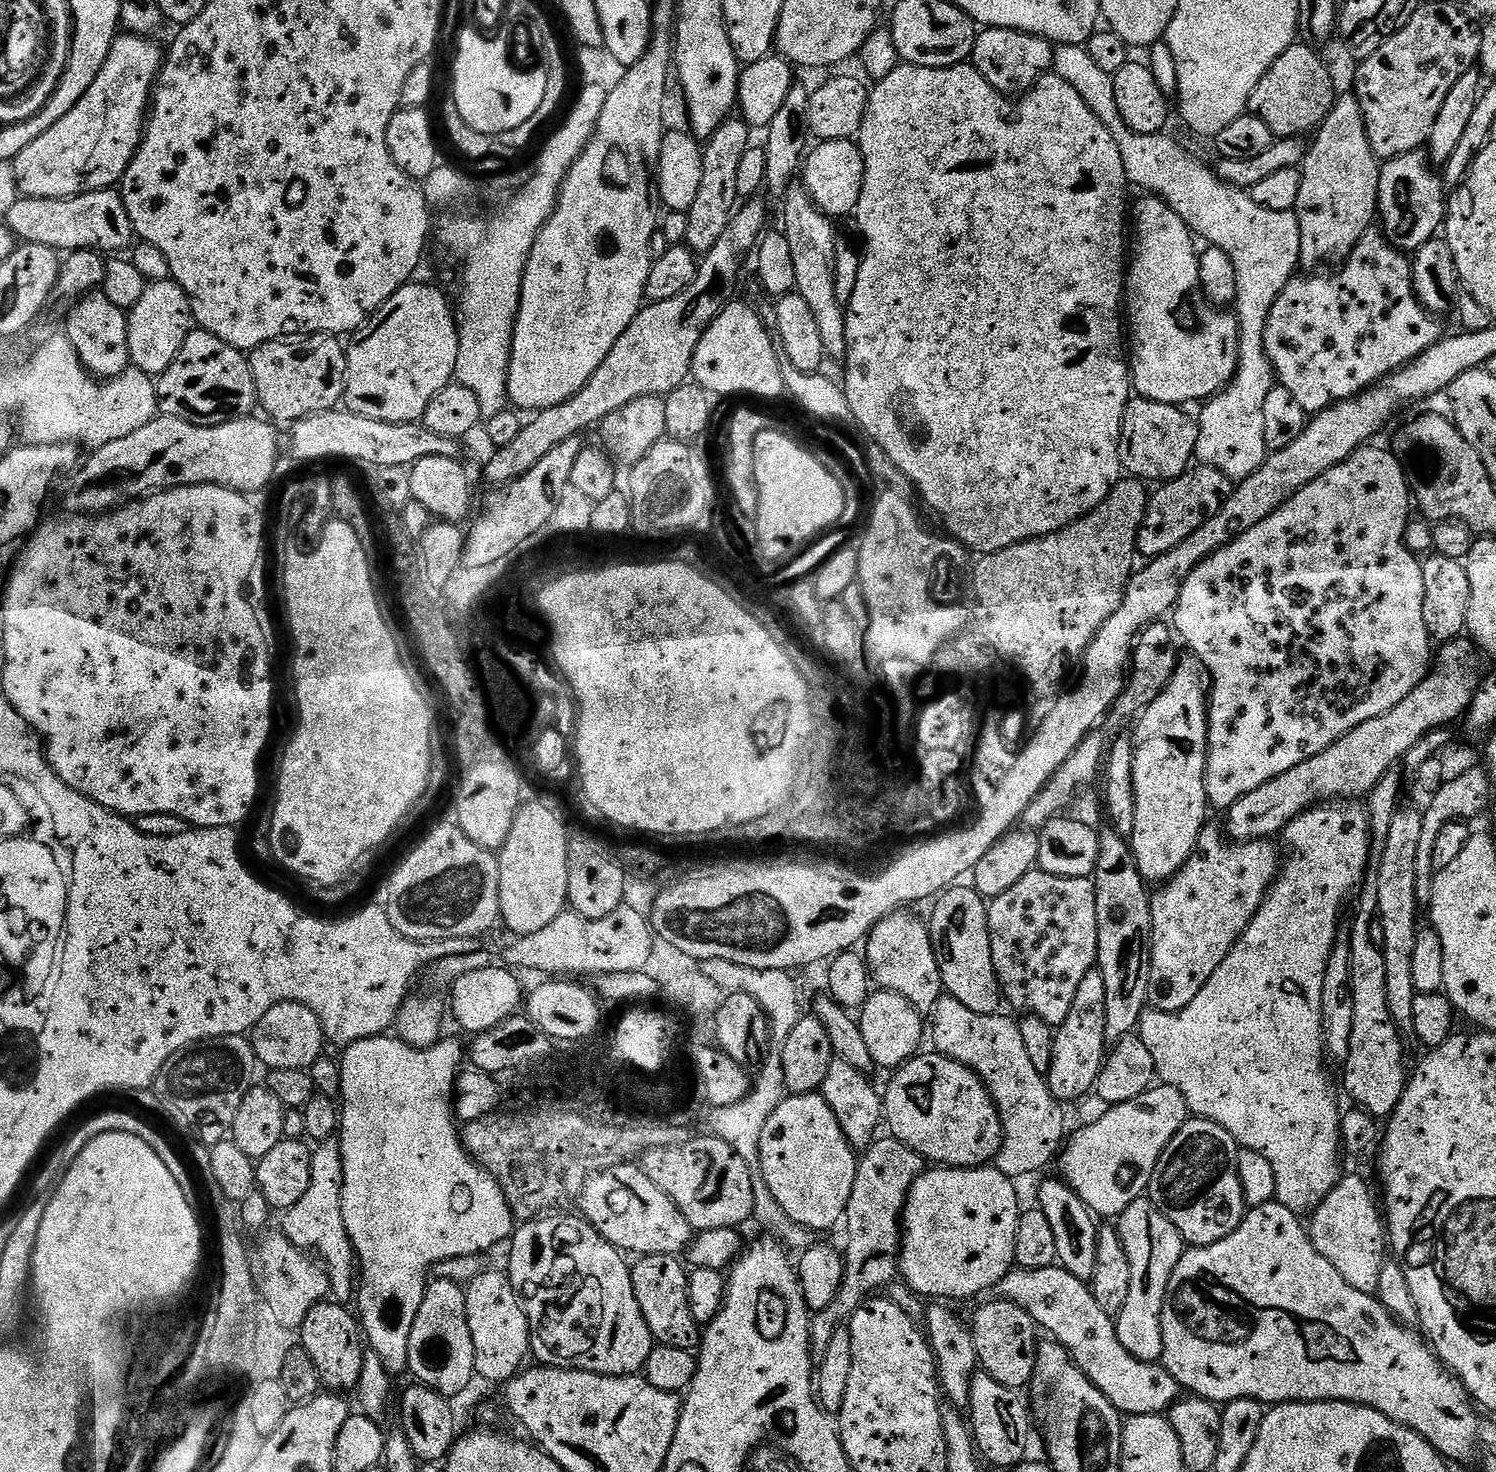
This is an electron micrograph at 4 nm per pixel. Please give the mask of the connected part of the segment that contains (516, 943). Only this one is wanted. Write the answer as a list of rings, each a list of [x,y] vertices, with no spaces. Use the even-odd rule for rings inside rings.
[[[628,902],[602,919],[582,918],[576,912],[566,910],[545,929],[511,941],[512,944],[503,952],[501,961],[505,967],[534,970],[546,974],[545,976],[641,972],[649,959],[654,937],[645,913],[643,916]]]

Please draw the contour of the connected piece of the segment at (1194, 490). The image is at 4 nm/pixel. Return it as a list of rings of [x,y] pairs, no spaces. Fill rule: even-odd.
[[[1207,466],[1189,467],[1177,480],[1161,483],[1157,487],[1160,489],[1153,491],[1148,501],[1144,525],[1140,527],[1136,539],[1137,553],[1141,557],[1144,555],[1144,558],[1151,558],[1174,550],[1174,546],[1190,538],[1198,526],[1207,522],[1224,505],[1233,487],[1233,481],[1229,480],[1225,472]]]

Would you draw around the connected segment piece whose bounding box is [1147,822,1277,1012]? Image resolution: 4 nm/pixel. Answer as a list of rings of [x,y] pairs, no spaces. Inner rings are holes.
[[[1212,822],[1205,823],[1204,829],[1200,831],[1200,837],[1191,858],[1172,875],[1171,880],[1163,886],[1157,887],[1160,889],[1157,892],[1155,889],[1152,896],[1152,965],[1150,966],[1150,990],[1148,991],[1147,1003],[1157,1012],[1180,1012],[1186,1006],[1190,1006],[1190,1002],[1194,1002],[1194,998],[1198,998],[1198,990],[1202,990],[1202,986],[1206,986],[1206,982],[1210,982],[1210,974],[1214,974],[1214,970],[1218,970],[1218,966],[1222,966],[1226,954],[1230,954],[1232,947],[1240,941],[1240,935],[1248,929],[1248,924],[1256,917],[1256,911],[1264,903],[1274,881],[1277,879],[1277,877],[1275,878],[1276,848],[1272,845],[1275,843],[1271,839],[1252,840],[1248,844],[1228,848],[1229,841],[1221,829],[1220,832],[1212,825]]]

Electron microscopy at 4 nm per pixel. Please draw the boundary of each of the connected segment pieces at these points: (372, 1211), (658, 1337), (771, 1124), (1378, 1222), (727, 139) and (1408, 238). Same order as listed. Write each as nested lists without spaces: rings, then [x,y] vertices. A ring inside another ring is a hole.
[[[385,1034],[382,1036],[371,1036],[365,1040],[359,1040],[353,1044],[347,1045],[343,1049],[342,1055],[339,1057],[338,1063],[340,1066],[340,1073],[342,1074],[342,1086],[340,1087],[340,1094],[338,1097],[339,1103],[342,1105],[340,1108],[340,1127],[338,1129],[338,1139],[340,1141],[340,1149],[342,1150],[342,1166],[344,1167],[344,1181],[342,1182],[342,1222],[346,1222],[346,1230],[348,1231],[348,1237],[352,1243],[352,1248],[356,1252],[356,1259],[360,1265],[358,1268],[358,1291],[354,1296],[354,1305],[356,1304],[355,1311],[358,1313],[358,1319],[360,1321],[360,1327],[362,1329],[362,1335],[366,1341],[367,1347],[374,1354],[378,1354],[378,1358],[382,1358],[382,1366],[386,1366],[386,1370],[393,1374],[402,1374],[408,1372],[408,1347],[410,1346],[410,1330],[414,1330],[414,1318],[418,1318],[418,1306],[422,1306],[422,1298],[424,1297],[425,1290],[428,1289],[430,1283],[430,1269],[433,1266],[437,1266],[444,1260],[454,1260],[456,1258],[462,1258],[463,1256],[475,1256],[479,1257],[482,1252],[488,1252],[495,1244],[500,1244],[509,1239],[514,1231],[514,1219],[512,1215],[511,1206],[507,1202],[507,1198],[504,1196],[504,1192],[500,1189],[498,1181],[491,1176],[491,1174],[481,1165],[473,1159],[471,1153],[464,1148],[464,1144],[461,1140],[461,1129],[458,1127],[457,1121],[454,1119],[454,1089],[456,1086],[457,1076],[462,1071],[462,1065],[460,1063],[466,1060],[466,1044],[463,1044],[460,1040],[447,1040],[447,1038],[441,1038],[436,1041],[435,1044],[431,1044],[429,1048],[411,1048],[409,1044],[404,1043],[403,1040],[397,1038],[392,1034]]]
[[[679,1255],[642,1256],[631,1265],[632,1285],[634,1286],[634,1298],[638,1298],[638,1306],[646,1318],[646,1326],[650,1326],[650,1334],[657,1345],[678,1346],[678,1350],[691,1352],[699,1349],[702,1339],[701,1325],[696,1323],[694,1314],[690,1314],[690,1298],[688,1297],[688,1274],[689,1269],[685,1261]]]
[[[807,1092],[801,1096],[788,1094],[770,1114],[766,1126],[762,1127],[759,1175],[763,1177],[778,1206],[786,1210],[790,1219],[803,1228],[811,1228],[813,1233],[820,1234],[843,1221],[844,1212],[850,1202],[850,1190],[854,1190],[857,1163],[857,1153],[849,1144],[846,1134],[842,1134],[842,1126],[838,1126],[834,1110],[830,1110],[826,1098],[820,1092]]]
[[[1352,1174],[1341,1177],[1334,1190],[1313,1209],[1308,1222],[1309,1236],[1322,1258],[1334,1266],[1348,1285],[1363,1293],[1374,1294],[1378,1278],[1386,1263],[1386,1226],[1377,1199],[1376,1202],[1367,1182]]]
[[[729,118],[705,143],[701,189],[698,190],[694,204],[687,213],[685,240],[687,247],[698,256],[703,256],[714,248],[732,220],[732,214],[740,200],[737,194],[739,163],[751,145],[750,135],[752,135],[751,129],[743,119]]]
[[[1423,151],[1407,152],[1381,163],[1378,220],[1379,223],[1384,223],[1382,232],[1391,244],[1401,250],[1421,248],[1441,231],[1445,219],[1445,185],[1441,173],[1430,166],[1430,161]]]

